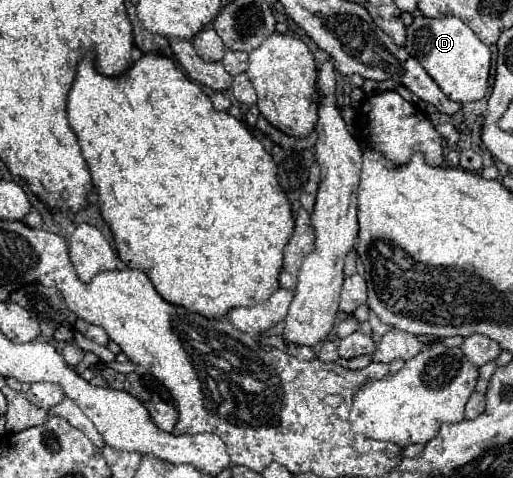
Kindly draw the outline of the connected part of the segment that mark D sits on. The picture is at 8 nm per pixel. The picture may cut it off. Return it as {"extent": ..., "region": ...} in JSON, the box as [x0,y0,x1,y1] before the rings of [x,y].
{"extent":[404,16,491,104],"region":[[[416,16],[408,26],[404,48],[426,68],[426,72],[436,80],[450,100],[466,104],[482,100],[487,95],[491,49],[460,18],[450,16],[426,20],[426,16]]]}

